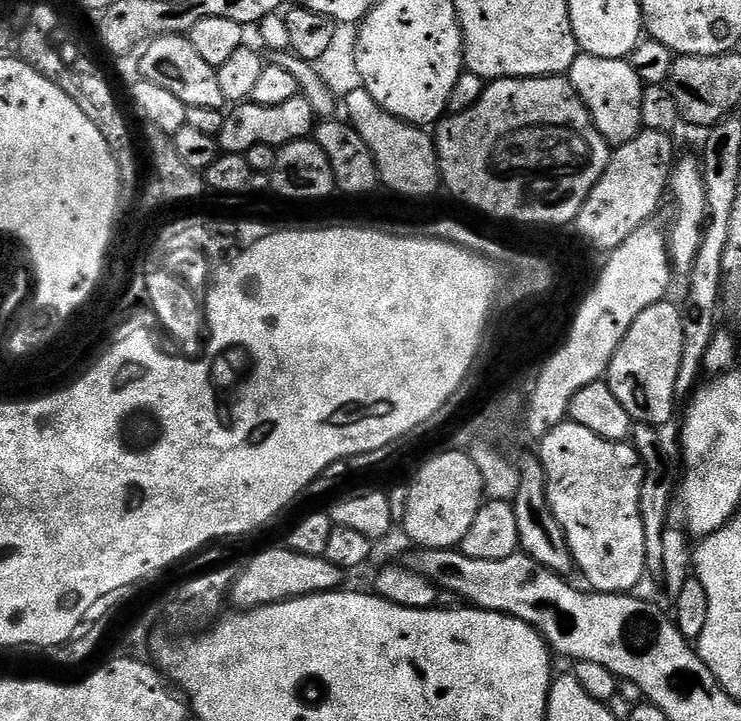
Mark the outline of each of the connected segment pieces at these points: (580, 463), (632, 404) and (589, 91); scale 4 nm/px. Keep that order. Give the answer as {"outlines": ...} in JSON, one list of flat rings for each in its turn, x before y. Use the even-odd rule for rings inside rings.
{"outlines":[[[565,422,554,426,539,437,538,455,544,471,546,494,558,526,566,534,566,542,572,551,573,565,588,579,587,587,593,592,631,593,646,576,646,534,642,534,640,495,644,481,644,463,631,443,598,438,594,430]],[[665,298,634,318,608,367,606,383,610,390,614,390,614,398,626,406,636,424,657,426,674,416,672,404,677,403,676,383,678,366,682,362,684,335,680,308,670,301]],[[580,54,566,75,588,107,597,130,604,135,609,145,619,146,630,142,642,131,642,94,646,86,627,59,615,60]]]}

